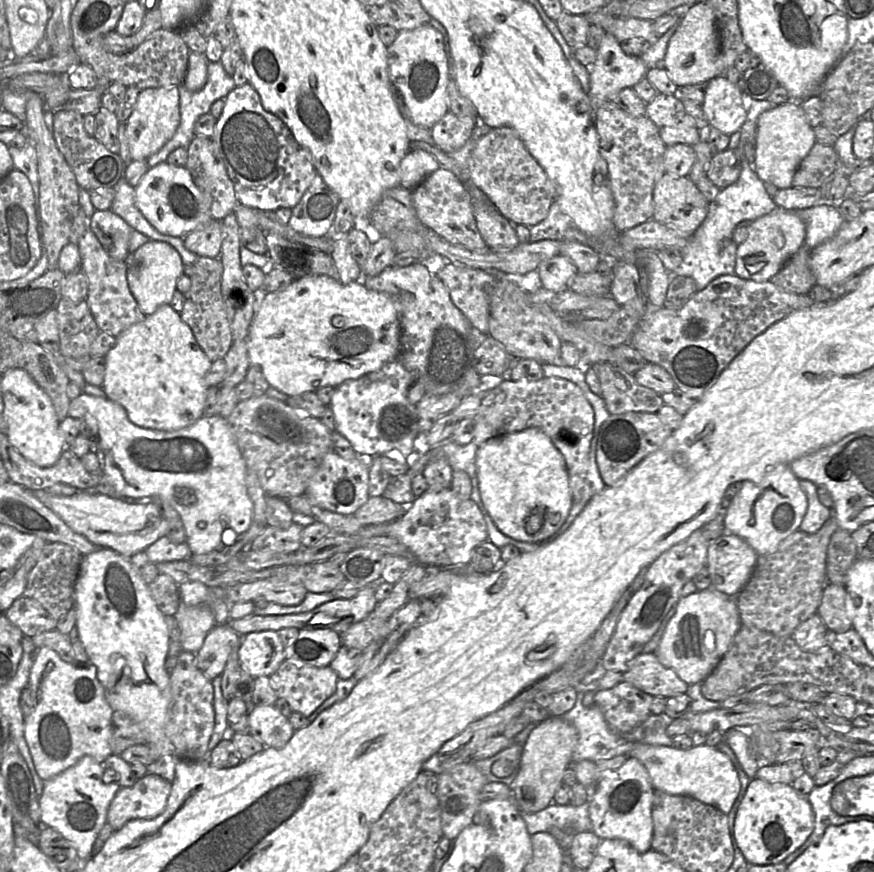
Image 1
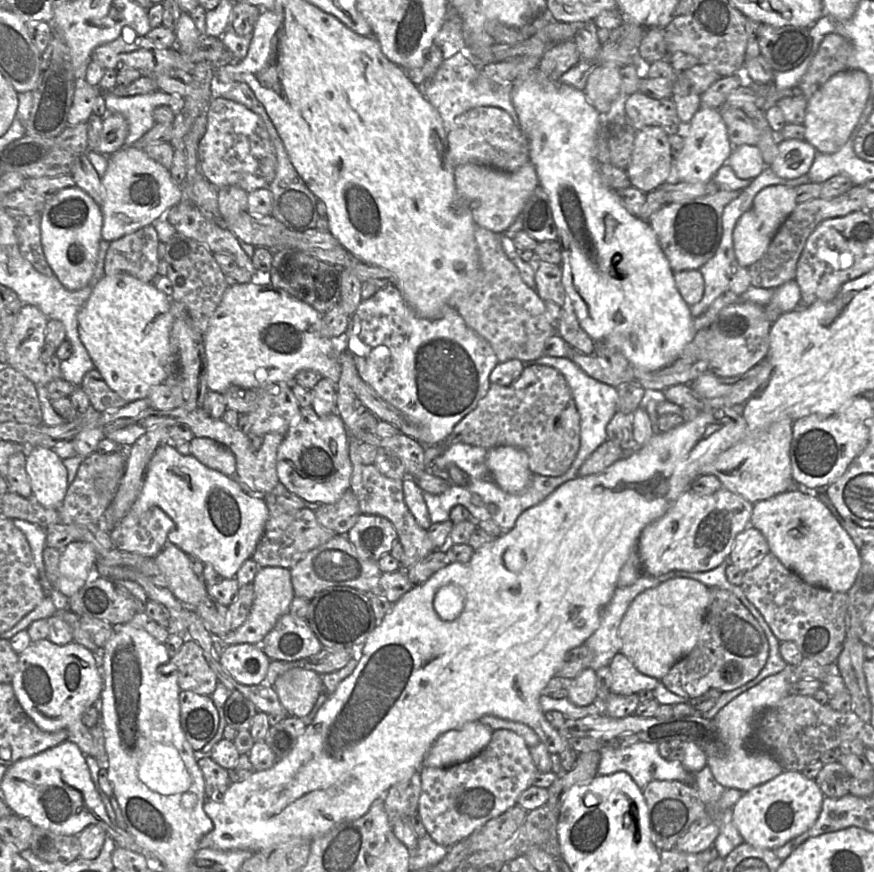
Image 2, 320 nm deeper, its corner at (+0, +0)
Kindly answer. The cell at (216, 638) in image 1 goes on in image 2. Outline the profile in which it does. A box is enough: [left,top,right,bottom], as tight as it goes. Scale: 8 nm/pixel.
[170,639,217,696]

